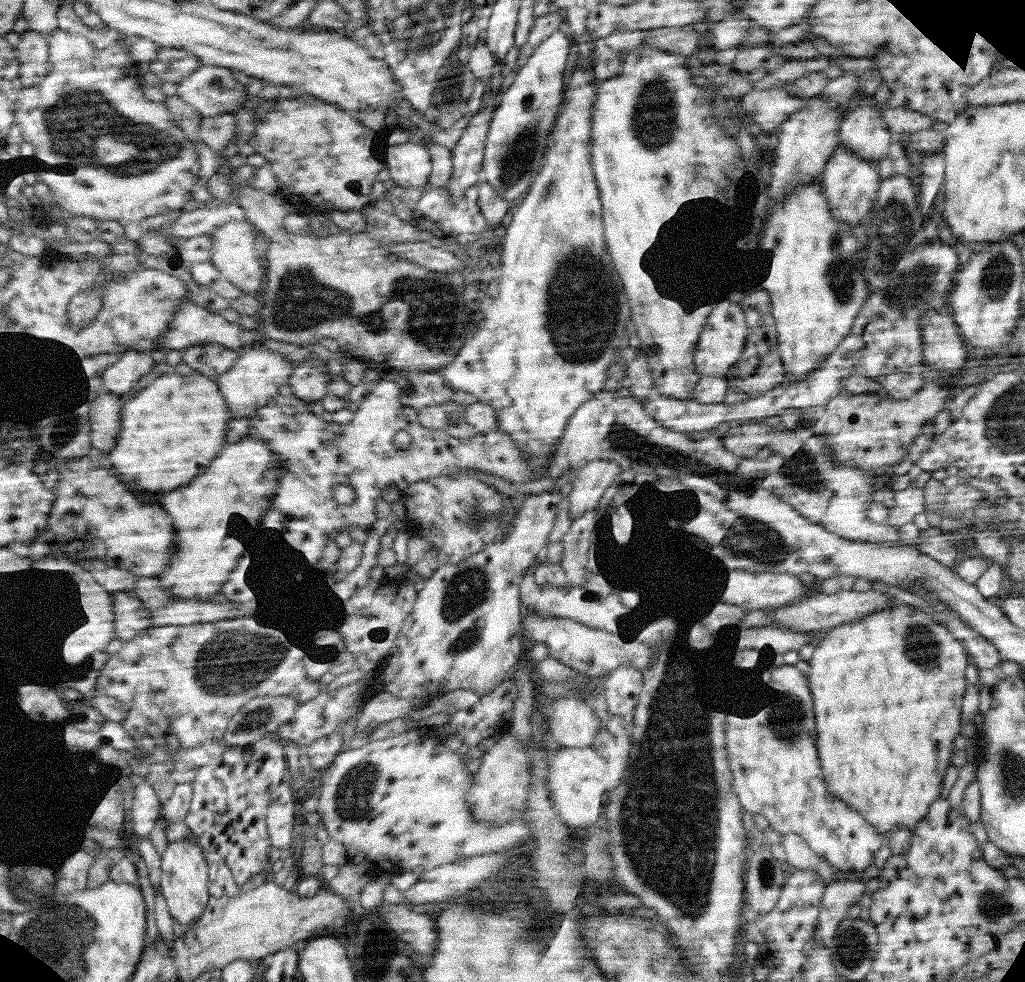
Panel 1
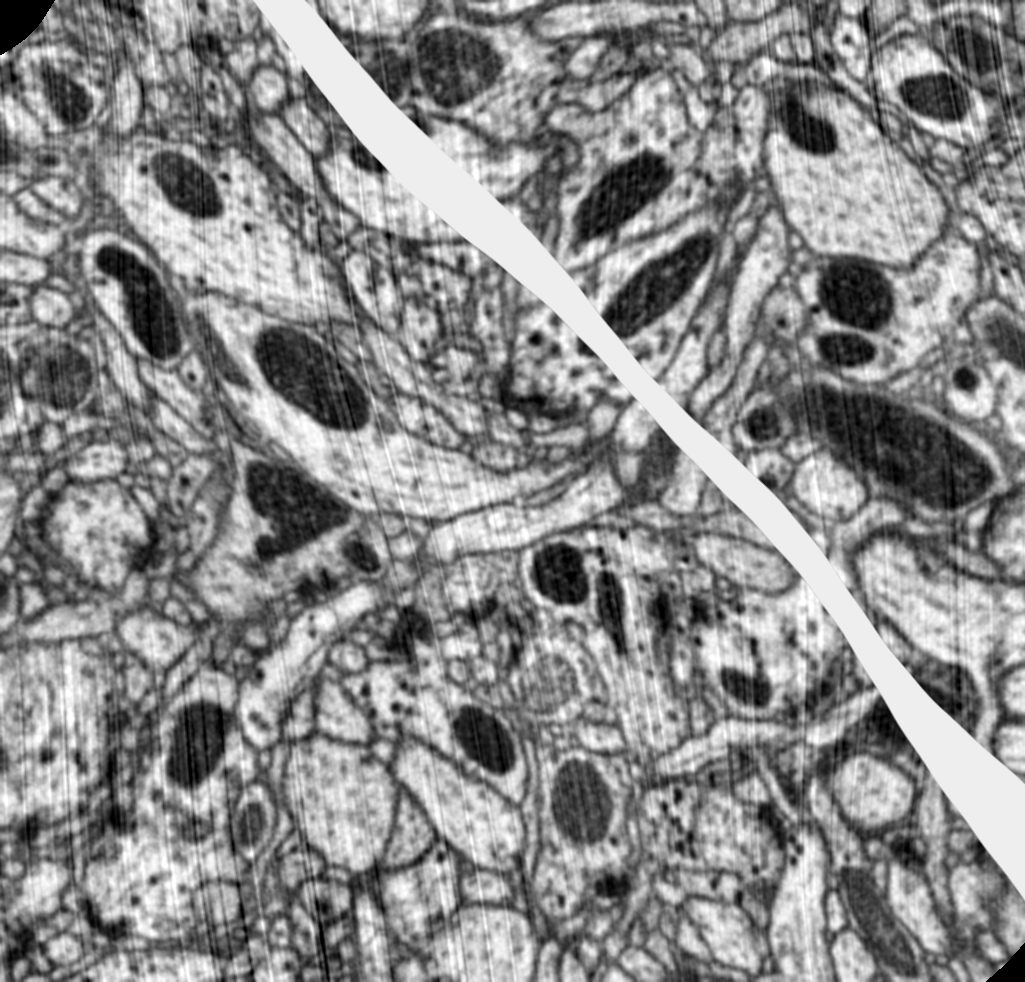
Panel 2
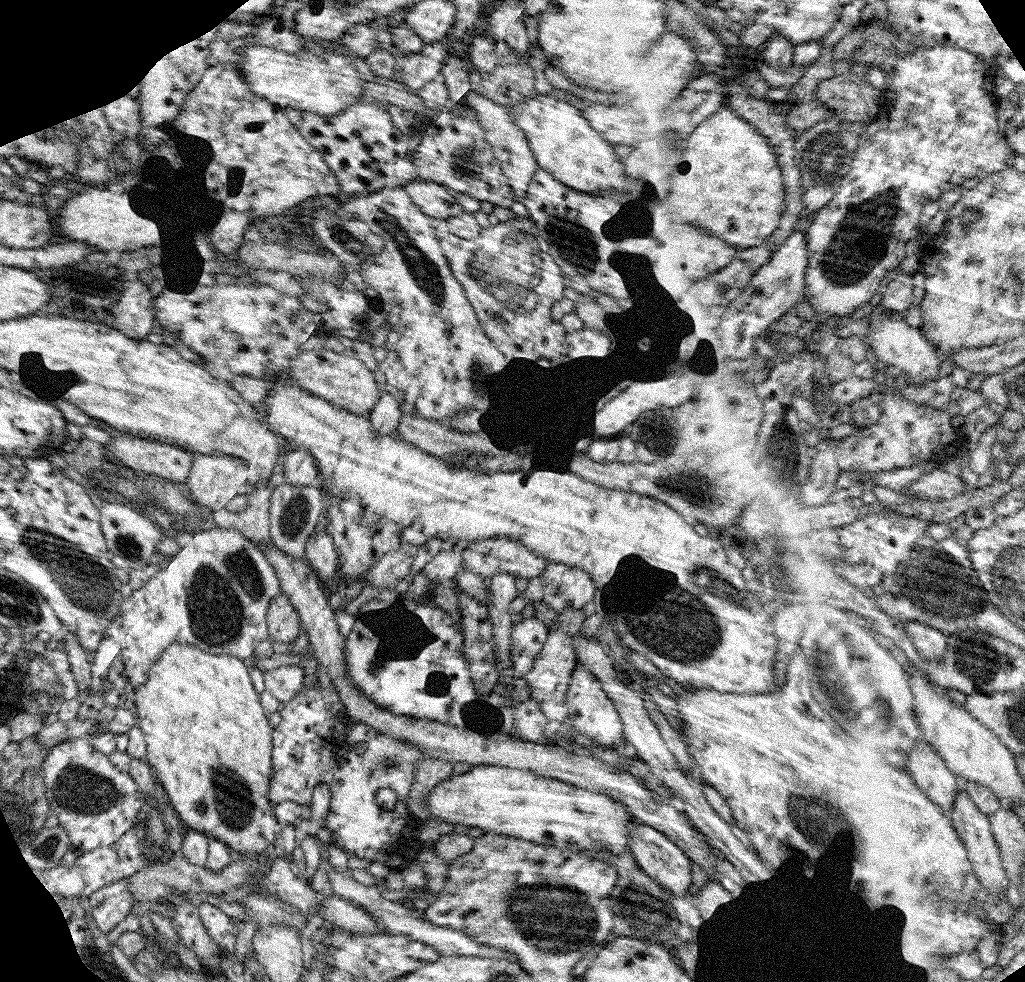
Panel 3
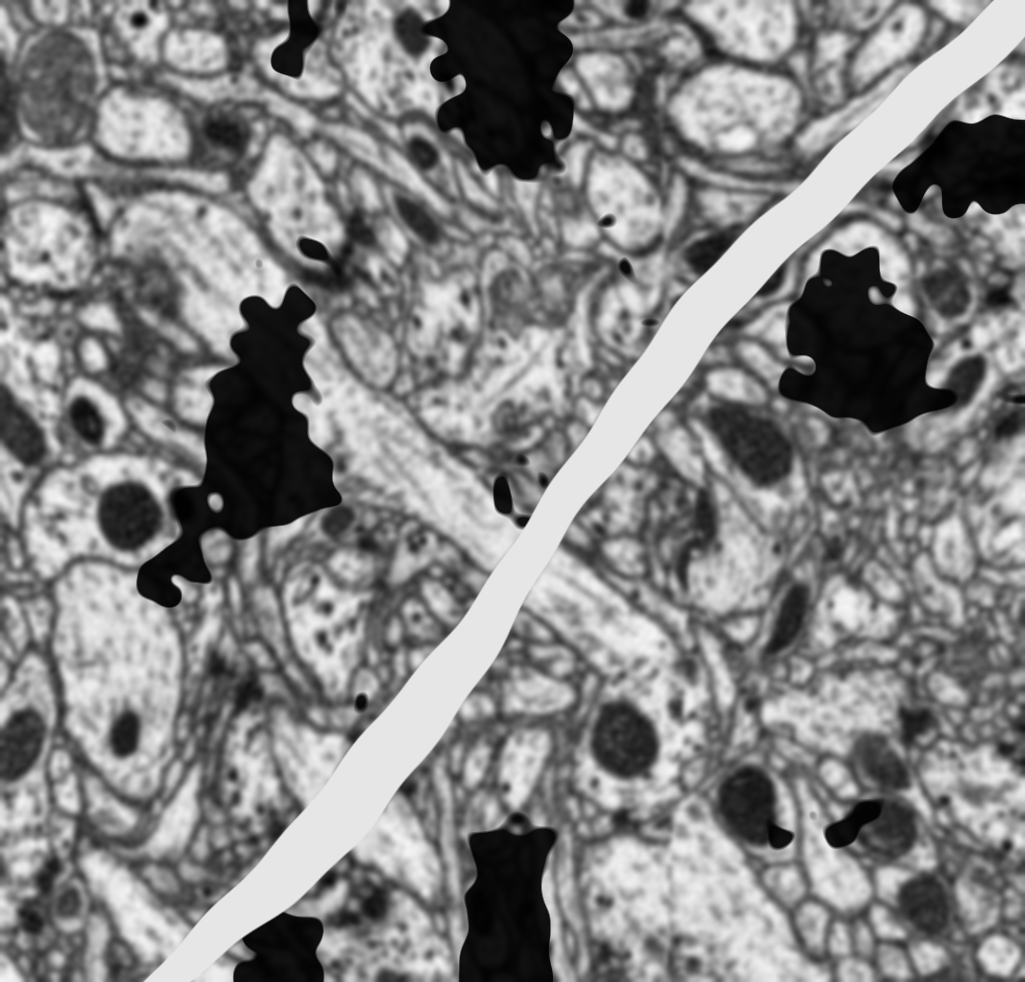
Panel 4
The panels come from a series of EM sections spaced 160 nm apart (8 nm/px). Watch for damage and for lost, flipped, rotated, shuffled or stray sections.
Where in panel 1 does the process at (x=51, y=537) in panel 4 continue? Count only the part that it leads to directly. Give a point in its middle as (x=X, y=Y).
(x=774, y=763)

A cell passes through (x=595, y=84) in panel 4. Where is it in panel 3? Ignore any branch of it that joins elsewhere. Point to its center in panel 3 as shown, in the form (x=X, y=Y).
(x=431, y=19)

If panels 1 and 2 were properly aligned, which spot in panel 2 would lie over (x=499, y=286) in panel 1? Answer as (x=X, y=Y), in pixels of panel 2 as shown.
(x=268, y=432)

